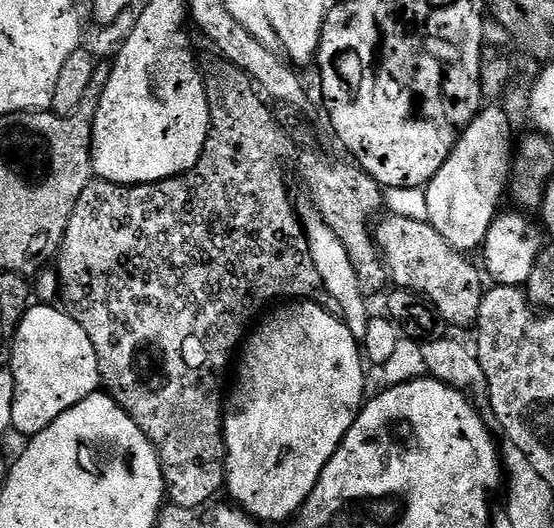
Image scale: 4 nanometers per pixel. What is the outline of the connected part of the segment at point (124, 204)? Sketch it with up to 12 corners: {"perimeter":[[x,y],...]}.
{"perimeter":[[249,75],[196,166],[95,178],[56,256],[173,506],[223,490],[222,378],[322,284]]}

